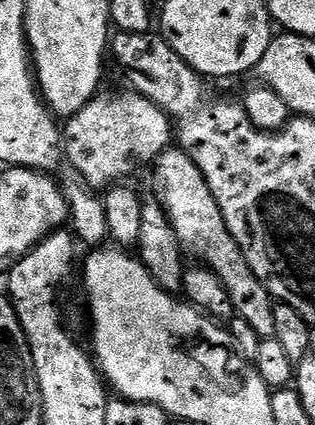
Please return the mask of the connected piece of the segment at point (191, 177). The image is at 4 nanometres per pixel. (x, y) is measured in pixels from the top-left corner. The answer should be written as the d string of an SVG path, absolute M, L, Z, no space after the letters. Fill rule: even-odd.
M178 147L168 148L167 152L160 155L154 162L155 168L155 197L154 200L162 205L175 228L179 237L179 243L188 254L196 253L204 257L206 268L213 270L221 283L231 296L231 302L235 304L235 312L244 317L257 331L261 339L271 339L275 336L275 314L276 302L271 292L263 286L253 275L253 271L247 266L247 260L239 250L239 245L233 239L231 232L227 230L227 223L219 210L217 199L213 197L213 191L209 189L209 183L205 175L193 163L191 156Z

